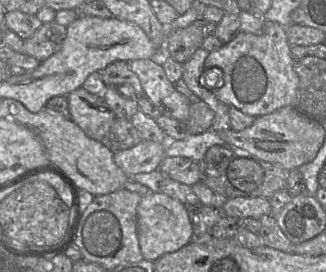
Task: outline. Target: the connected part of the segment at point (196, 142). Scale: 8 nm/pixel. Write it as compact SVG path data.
M212 129L200 134L188 134L181 140L169 140L165 145L165 156L182 156L193 162L204 159L207 150L213 145L226 144L219 133Z

